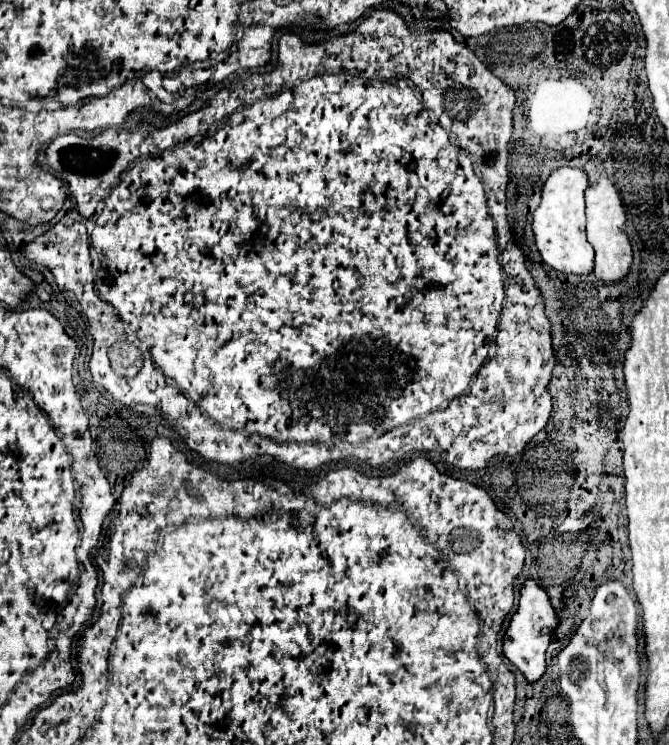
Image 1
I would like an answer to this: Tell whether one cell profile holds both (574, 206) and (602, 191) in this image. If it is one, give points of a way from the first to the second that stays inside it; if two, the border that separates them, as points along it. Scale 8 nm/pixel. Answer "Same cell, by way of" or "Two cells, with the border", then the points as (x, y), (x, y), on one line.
Two cells, with the border (592, 185), (590, 185), (589, 189), (586, 191), (584, 199), (586, 202), (586, 237), (587, 240), (593, 245), (595, 251), (594, 273)

